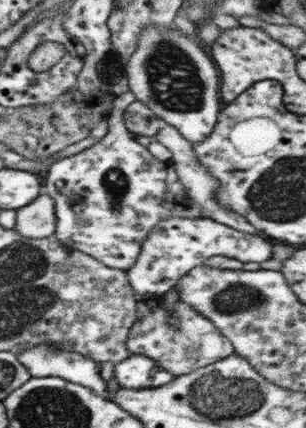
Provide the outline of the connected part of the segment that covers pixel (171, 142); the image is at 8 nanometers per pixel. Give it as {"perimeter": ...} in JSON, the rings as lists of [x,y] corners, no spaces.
{"perimeter":[[[166,124],[160,130],[157,130],[152,141],[159,141],[159,143],[165,145],[172,152],[170,162],[175,166],[179,182],[184,186],[187,196],[204,209],[204,215],[206,215],[207,219],[227,225],[243,233],[255,233],[256,230],[253,228],[253,225],[251,225],[245,217],[241,217],[237,212],[232,212],[231,208],[220,205],[220,202],[216,199],[216,194],[220,187],[219,180],[215,180],[215,176],[213,176],[207,168],[199,164],[195,156],[195,151],[193,150],[193,144],[187,141],[187,139],[177,131],[177,128]]]}

